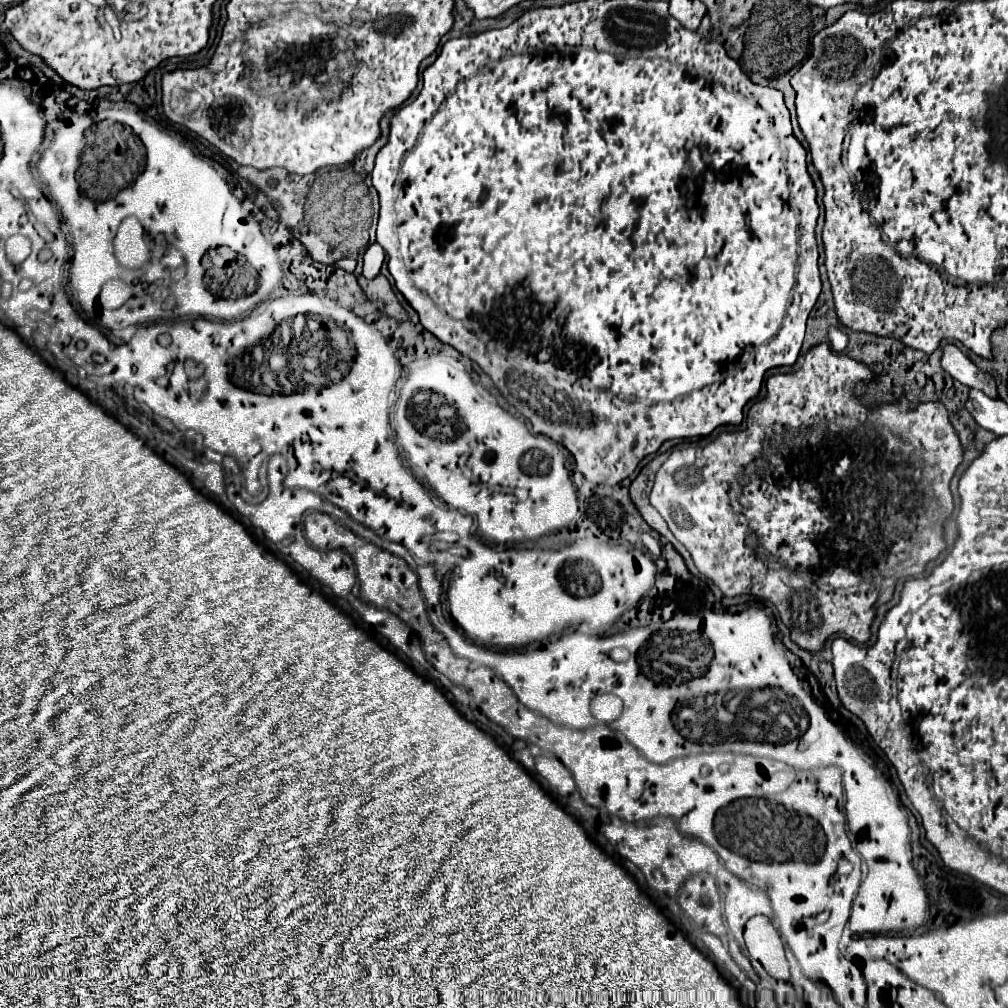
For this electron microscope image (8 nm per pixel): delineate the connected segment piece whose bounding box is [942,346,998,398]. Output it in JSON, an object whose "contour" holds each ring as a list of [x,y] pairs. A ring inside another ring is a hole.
{"contour":[[[944,346],[944,356],[942,356],[942,368],[958,382],[966,384],[968,388],[976,388],[982,390],[986,396],[998,398],[998,390],[996,390],[996,382],[994,378],[976,368],[968,356],[964,356],[956,346]]]}

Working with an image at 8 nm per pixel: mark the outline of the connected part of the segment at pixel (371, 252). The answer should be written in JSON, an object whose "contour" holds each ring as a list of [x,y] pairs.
{"contour":[[[372,244],[364,254],[364,276],[372,280],[376,274],[380,274],[382,262],[384,262],[384,248],[380,244]]]}

